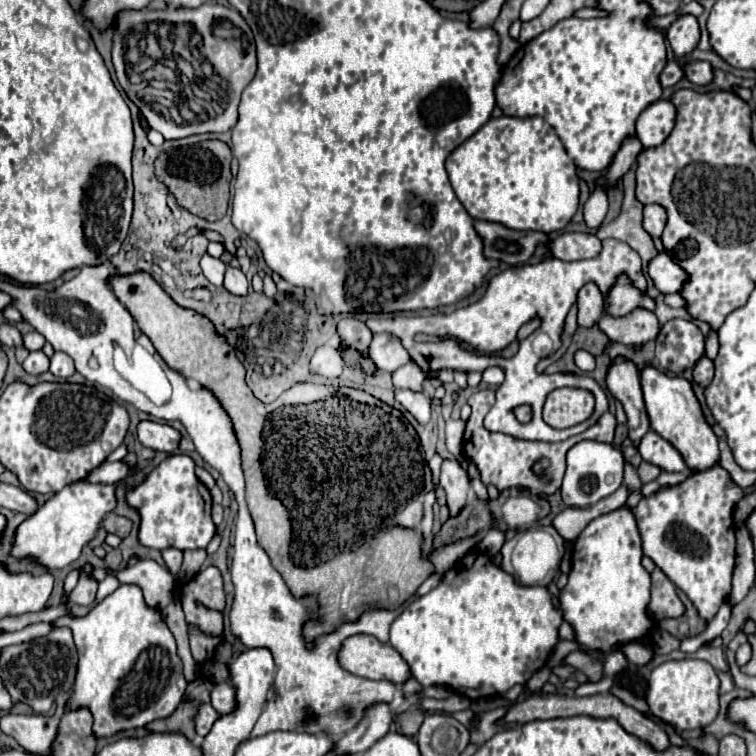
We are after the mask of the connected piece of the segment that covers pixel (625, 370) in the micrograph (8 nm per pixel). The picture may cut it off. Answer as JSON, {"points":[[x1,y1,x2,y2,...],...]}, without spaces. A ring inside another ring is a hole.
{"points":[[623,356,613,358,609,368,607,368,605,384,607,384,609,392,623,404,625,414,627,414,629,438,637,446,639,440,649,430,649,420,647,420,645,404,643,404,637,366,631,360,623,358]]}

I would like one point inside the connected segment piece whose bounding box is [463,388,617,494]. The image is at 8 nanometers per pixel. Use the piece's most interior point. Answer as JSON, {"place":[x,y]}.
{"place":[505,462]}

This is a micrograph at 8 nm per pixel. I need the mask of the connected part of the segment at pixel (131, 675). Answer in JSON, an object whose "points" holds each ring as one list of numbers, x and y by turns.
{"points":[[121,584,113,594,109,594,107,598,103,598,103,600,101,600,101,602,99,602,99,604,97,604,87,616,83,616,83,618,74,619,64,616,52,621,51,625,57,628,69,626,69,628,73,630,75,646,77,646,77,652,79,652,79,664,77,664,75,690,73,690,73,694,71,694,71,698,69,698,69,708,83,708,83,706,85,706,85,708,91,710,91,714,93,714,93,718,95,718,95,724,93,724,93,732,95,732,95,736,111,736,111,734,121,732,121,730,143,728,143,724,153,722,153,720,157,720,157,718,165,718,165,716,169,716,169,714,177,708,179,700,183,698,185,686,187,686,187,680,183,678,181,658,179,658,179,654,177,654,177,644,175,644,175,638,173,638,169,626,163,622,161,612,159,612,157,608,151,608,151,606,145,604,145,600,143,600,143,592,141,592,141,588,139,588,137,584]]}

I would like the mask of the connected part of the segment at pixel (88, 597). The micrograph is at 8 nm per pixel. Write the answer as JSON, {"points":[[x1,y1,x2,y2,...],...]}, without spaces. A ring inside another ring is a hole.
{"points":[[85,564,85,566,83,566,83,572,81,572,79,584,75,586,75,590,73,590,73,592,69,594,69,598,67,598,67,606,73,606,73,604,91,606,91,604,95,602,95,596,97,596,97,582,87,576,89,570,91,570,91,566]]}

